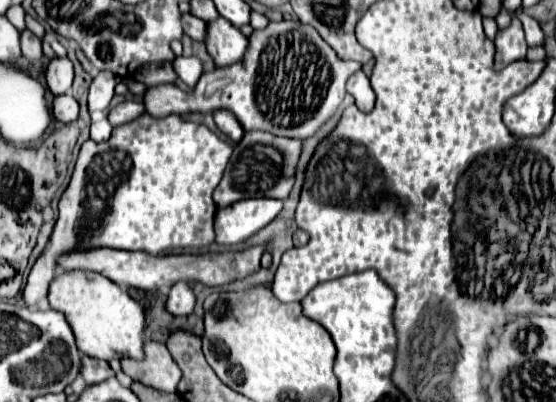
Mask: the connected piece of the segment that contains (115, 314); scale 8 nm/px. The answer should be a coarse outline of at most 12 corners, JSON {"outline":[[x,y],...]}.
{"outline":[[91,271],[49,287],[83,355],[143,359],[145,311]]}

